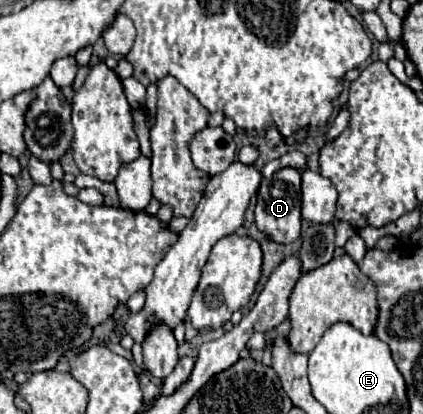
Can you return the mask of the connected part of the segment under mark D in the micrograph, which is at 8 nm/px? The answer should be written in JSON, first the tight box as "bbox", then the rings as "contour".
{"bbox":[256,167,300,243],"contour":[[[284,167],[272,175],[272,181],[262,183],[262,193],[258,193],[256,203],[256,225],[262,233],[272,237],[278,243],[292,243],[300,237],[300,171],[292,167]]]}

